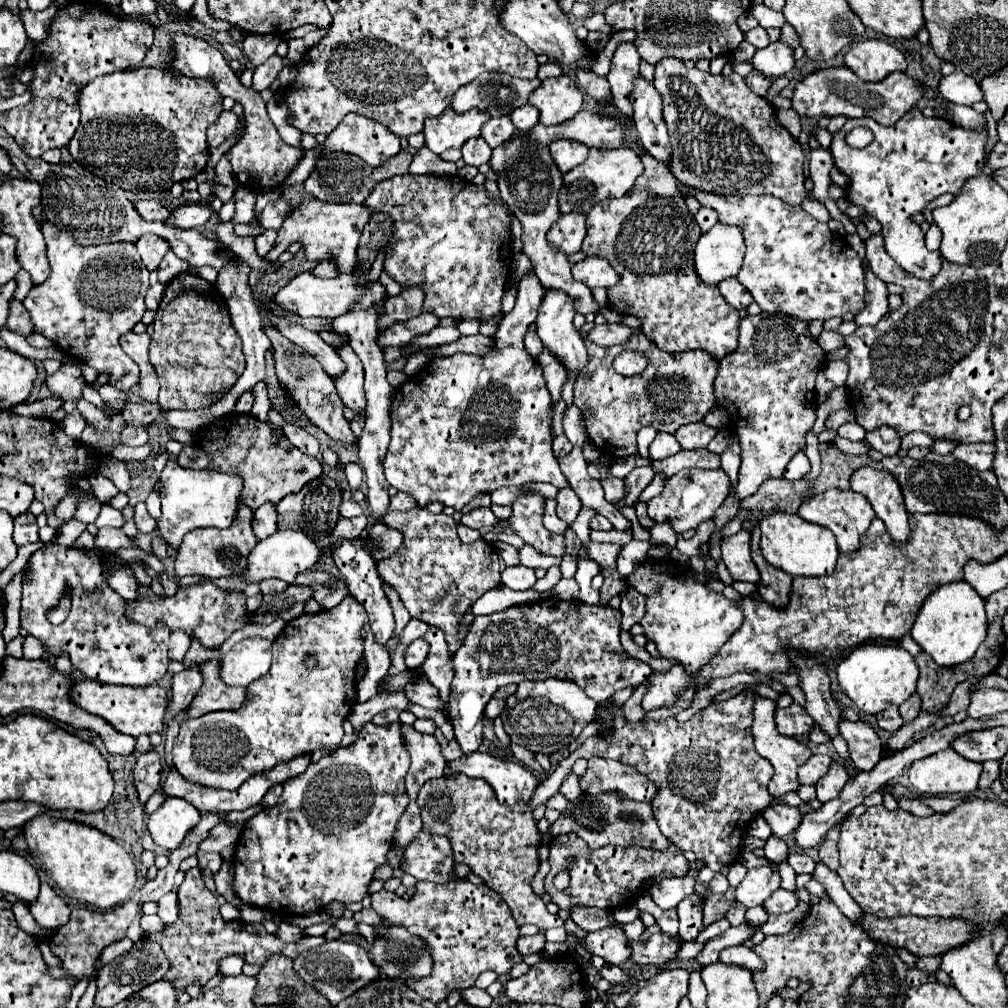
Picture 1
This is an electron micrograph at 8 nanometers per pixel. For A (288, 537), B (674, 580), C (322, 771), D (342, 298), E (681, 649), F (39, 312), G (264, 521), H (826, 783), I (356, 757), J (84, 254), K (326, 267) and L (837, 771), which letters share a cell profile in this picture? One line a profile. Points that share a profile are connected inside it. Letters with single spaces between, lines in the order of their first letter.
A
B E
C I
D
F J
G
H L
K

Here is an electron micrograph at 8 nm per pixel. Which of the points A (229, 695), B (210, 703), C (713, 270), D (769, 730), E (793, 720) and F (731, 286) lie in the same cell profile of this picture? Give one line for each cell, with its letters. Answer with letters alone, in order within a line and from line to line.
A B
C
D
E
F

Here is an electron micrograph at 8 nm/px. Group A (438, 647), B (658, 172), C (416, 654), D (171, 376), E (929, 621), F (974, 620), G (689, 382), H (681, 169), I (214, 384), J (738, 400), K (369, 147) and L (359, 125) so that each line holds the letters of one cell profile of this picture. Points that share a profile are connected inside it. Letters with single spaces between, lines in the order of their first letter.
A
B
C
D I
E F
G
H
J
K L

